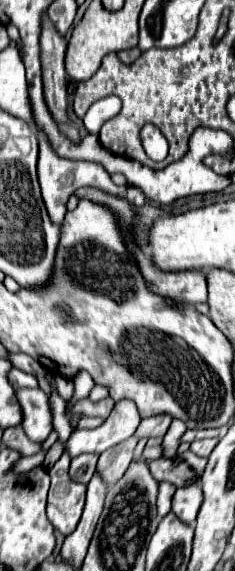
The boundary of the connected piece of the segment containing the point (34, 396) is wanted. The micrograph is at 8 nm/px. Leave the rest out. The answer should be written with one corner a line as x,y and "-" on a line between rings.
22,388
16,394
18,394
18,402
22,406
22,412
24,412
22,428
24,428
26,436
32,442
42,444
54,430
46,392
42,392
40,388
34,388
34,390

